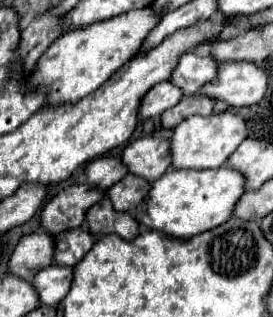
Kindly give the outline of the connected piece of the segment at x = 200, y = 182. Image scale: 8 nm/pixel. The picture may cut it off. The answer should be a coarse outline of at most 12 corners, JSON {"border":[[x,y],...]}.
{"border":[[232,167],[172,169],[136,211],[144,227],[194,237],[244,193]]}

